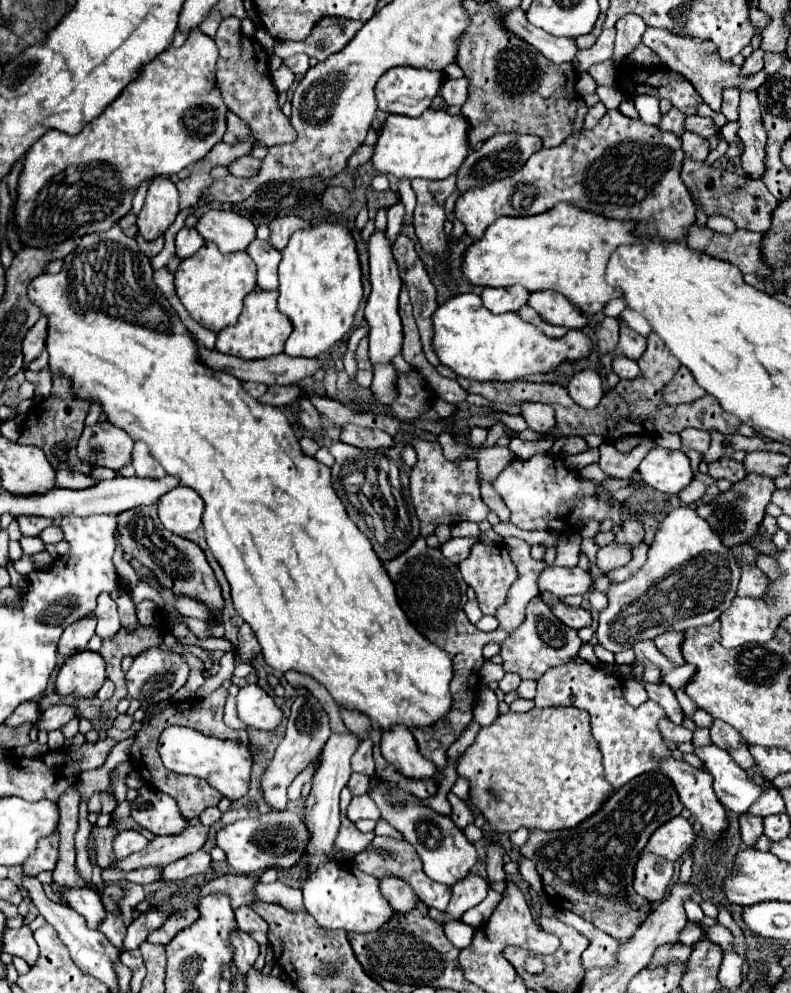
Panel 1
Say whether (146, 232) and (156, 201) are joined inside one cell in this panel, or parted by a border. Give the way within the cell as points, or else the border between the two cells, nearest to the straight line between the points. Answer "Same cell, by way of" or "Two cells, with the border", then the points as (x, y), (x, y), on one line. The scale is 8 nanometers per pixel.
Same cell, by way of (151, 217)

